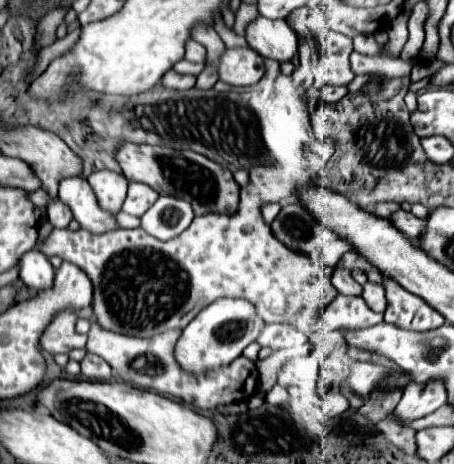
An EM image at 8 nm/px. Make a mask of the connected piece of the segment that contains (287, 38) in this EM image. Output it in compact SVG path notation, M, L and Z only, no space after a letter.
M259 16L247 26L245 38L263 58L287 62L297 54L297 34L285 20L267 20Z

